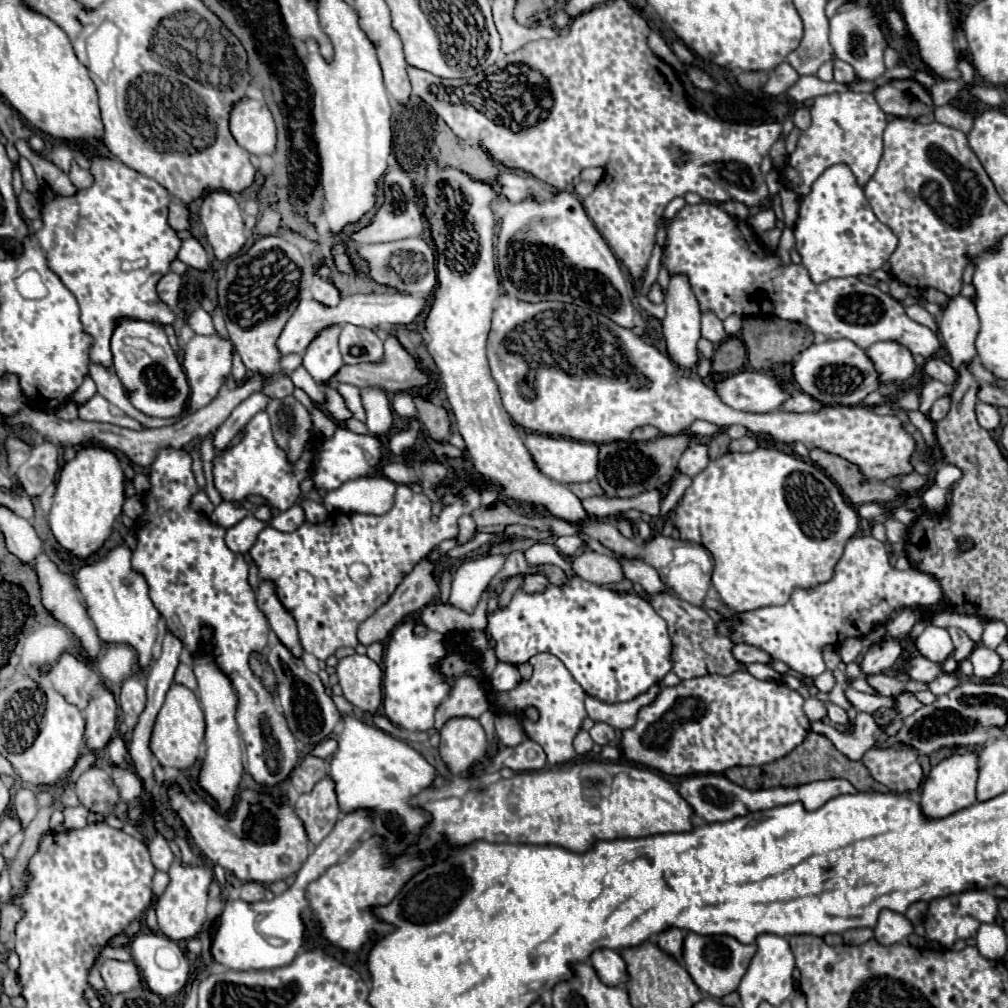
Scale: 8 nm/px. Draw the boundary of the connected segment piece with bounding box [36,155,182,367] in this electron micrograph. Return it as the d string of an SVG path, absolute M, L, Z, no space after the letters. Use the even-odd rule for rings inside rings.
M94 155L90 171L94 185L72 197L54 195L48 187L42 189L44 227L36 233L36 239L48 255L50 269L74 293L80 305L84 331L94 337L90 361L110 367L112 353L108 341L116 317L136 317L156 321L158 325L174 323L174 313L156 295L156 281L168 273L168 265L176 259L182 241L176 231L166 227L172 197L162 185L110 157ZM136 259L146 259L144 269L122 271L122 261Z

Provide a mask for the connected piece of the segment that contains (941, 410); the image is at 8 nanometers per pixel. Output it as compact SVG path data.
M940 397L940 401L936 401L936 403L932 405L932 409L930 409L930 413L928 413L928 419L930 419L930 421L940 421L940 419L946 417L948 409L950 409L950 399L948 399L948 397Z

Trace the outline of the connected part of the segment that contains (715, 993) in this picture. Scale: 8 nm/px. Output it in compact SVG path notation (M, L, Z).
M688 931L684 937L682 961L684 961L686 971L694 979L694 983L700 987L700 991L710 997L720 999L738 989L738 983L744 977L756 949L758 947L754 943L744 945L730 935L698 935L698 933Z

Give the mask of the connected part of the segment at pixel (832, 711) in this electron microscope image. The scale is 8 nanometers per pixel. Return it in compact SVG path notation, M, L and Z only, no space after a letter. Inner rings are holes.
M828 703L828 717L830 717L830 721L836 723L836 725L846 725L846 731L848 731L848 733L854 731L854 723L850 721L850 717L846 715L846 711L844 711L842 707L838 707L838 705L834 705L834 703Z

